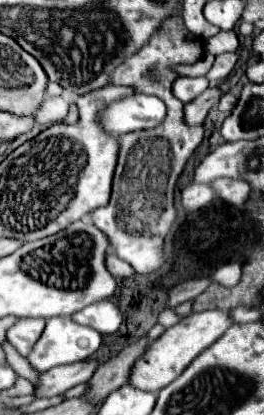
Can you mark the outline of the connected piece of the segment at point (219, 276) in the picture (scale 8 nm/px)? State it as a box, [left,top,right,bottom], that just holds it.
[211,261,241,285]

